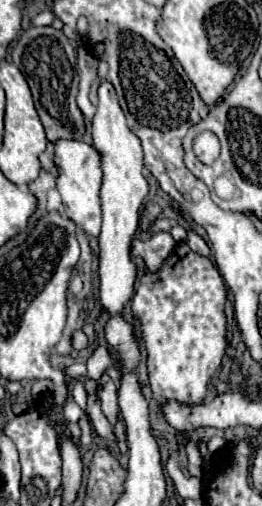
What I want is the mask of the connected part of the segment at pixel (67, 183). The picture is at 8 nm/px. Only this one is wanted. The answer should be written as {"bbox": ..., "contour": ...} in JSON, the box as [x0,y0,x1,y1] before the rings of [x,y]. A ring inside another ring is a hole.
{"bbox":[54,139,102,237],"contour":[[[58,139],[54,143],[54,163],[58,169],[56,185],[66,207],[66,215],[84,227],[92,237],[98,237],[100,217],[100,187],[102,187],[102,153],[84,139]]]}

